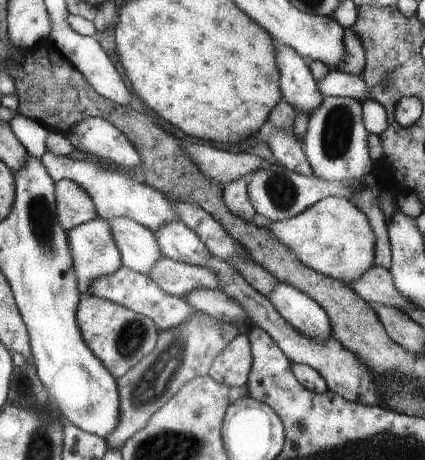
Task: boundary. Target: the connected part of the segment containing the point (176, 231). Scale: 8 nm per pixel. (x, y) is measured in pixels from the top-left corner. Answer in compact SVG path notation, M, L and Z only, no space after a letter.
M183 222L159 227L153 231L153 235L157 235L164 257L196 266L207 263L213 257L211 249L199 239L199 235L193 229Z

